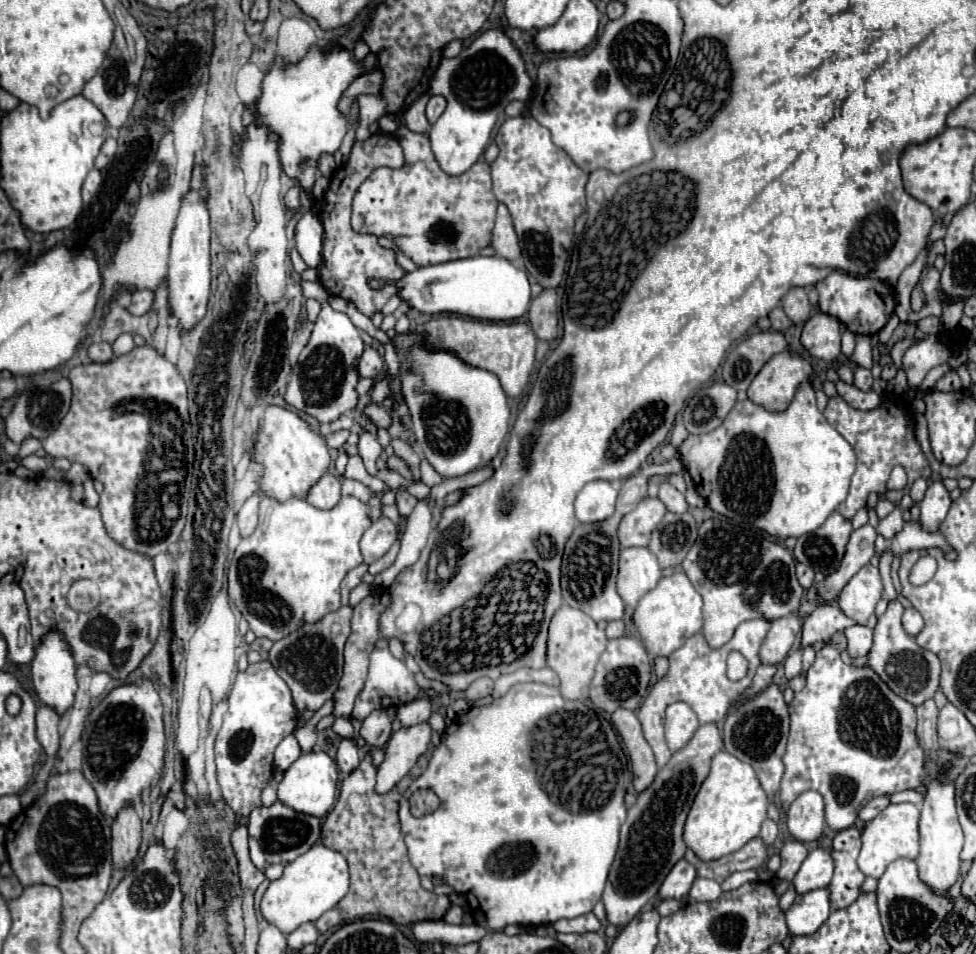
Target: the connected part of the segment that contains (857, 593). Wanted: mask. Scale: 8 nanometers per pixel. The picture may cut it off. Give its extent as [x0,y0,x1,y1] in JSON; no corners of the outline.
[839,564,883,624]

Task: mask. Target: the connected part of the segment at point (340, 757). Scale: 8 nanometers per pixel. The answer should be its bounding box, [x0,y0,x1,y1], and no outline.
[335,740,359,774]

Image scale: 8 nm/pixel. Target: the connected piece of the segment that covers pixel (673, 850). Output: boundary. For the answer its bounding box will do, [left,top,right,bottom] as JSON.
[603,724,723,924]

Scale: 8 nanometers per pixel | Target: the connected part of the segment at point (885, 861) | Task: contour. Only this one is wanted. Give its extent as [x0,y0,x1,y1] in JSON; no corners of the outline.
[857,802,919,878]

